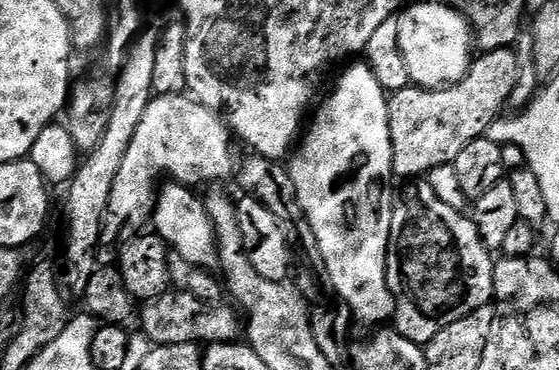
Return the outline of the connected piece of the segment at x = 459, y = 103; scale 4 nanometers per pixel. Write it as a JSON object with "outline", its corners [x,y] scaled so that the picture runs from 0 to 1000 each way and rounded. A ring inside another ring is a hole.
{"outline":[[[905,124],[859,143],[835,203],[807,232],[758,243],[737,227],[698,257],[692,289],[708,484],[750,486],[775,454],[812,443],[837,389],[866,370],[873,346],[887,338],[886,316],[905,292],[914,251],[928,232],[928,157],[921,141]]]}

